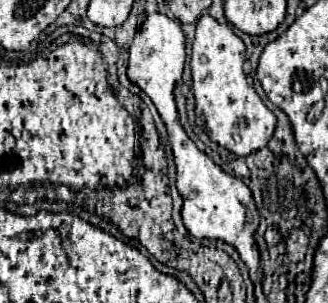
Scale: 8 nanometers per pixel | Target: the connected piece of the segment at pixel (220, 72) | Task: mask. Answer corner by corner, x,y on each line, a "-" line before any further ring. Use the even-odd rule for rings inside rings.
200,16
192,44
192,90
196,96
196,114
204,118
204,128
212,142
244,158
262,150
276,130
276,116
264,106
256,90
248,84
242,70
246,60
244,42
230,26
218,24
212,16

